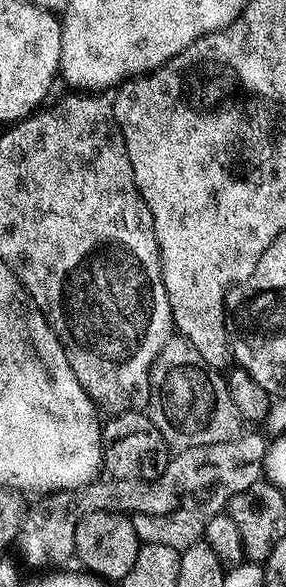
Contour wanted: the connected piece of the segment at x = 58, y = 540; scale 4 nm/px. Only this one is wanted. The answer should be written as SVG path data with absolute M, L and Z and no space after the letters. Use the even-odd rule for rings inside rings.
M244 431L229 441L179 450L169 456L166 471L162 471L162 475L153 481L97 479L79 489L61 489L41 496L33 500L36 501L33 505L31 502L27 506L24 522L20 525L18 546L30 564L44 571L49 567L67 566L64 564L73 560L78 523L87 513L106 511L125 515L170 515L170 511L179 509L201 515L223 513L238 491L246 491L246 487L264 477L264 456L269 444L269 438L264 438L262 434Z

